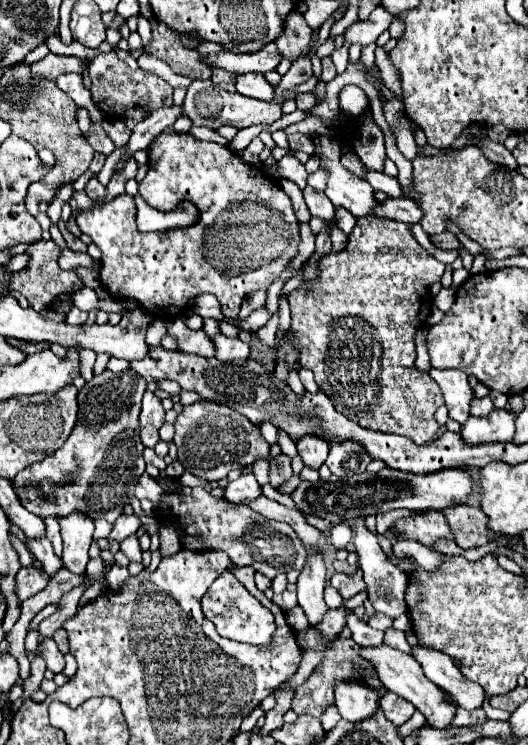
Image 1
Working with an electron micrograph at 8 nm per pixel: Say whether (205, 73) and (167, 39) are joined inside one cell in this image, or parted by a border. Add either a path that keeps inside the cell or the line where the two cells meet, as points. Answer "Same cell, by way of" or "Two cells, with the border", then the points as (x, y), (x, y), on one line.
Same cell, by way of (186, 58)

